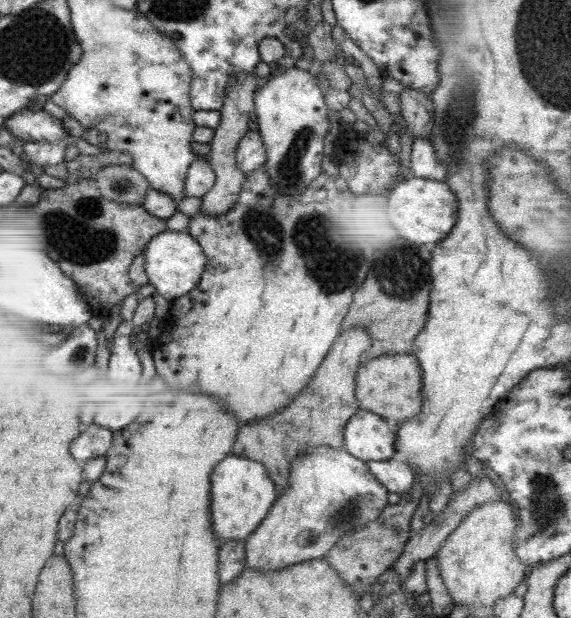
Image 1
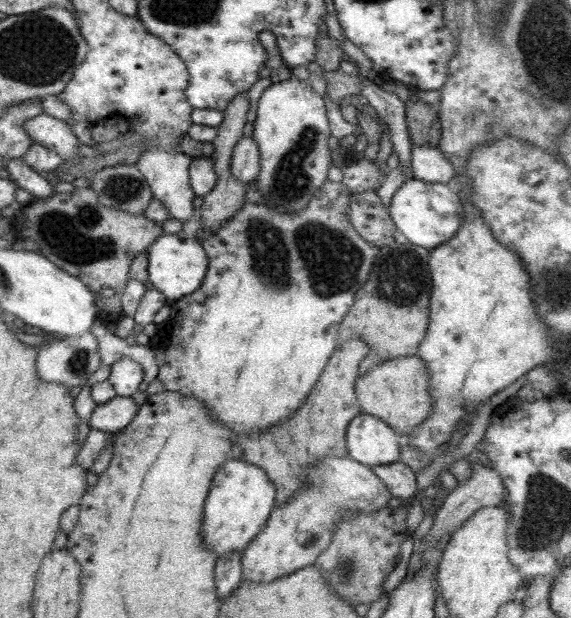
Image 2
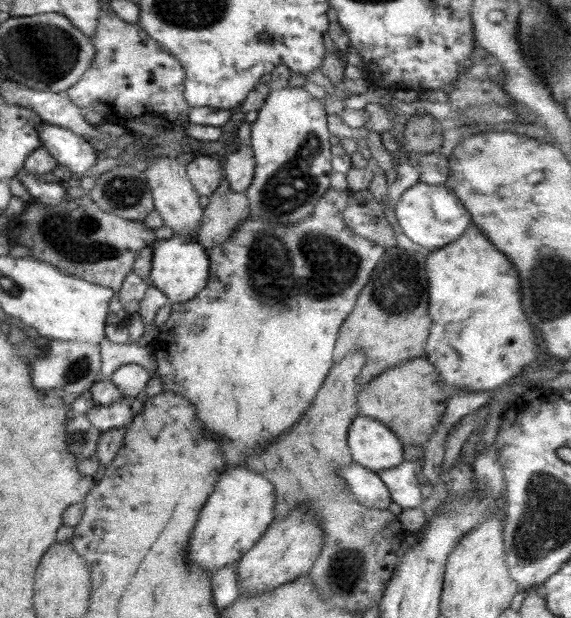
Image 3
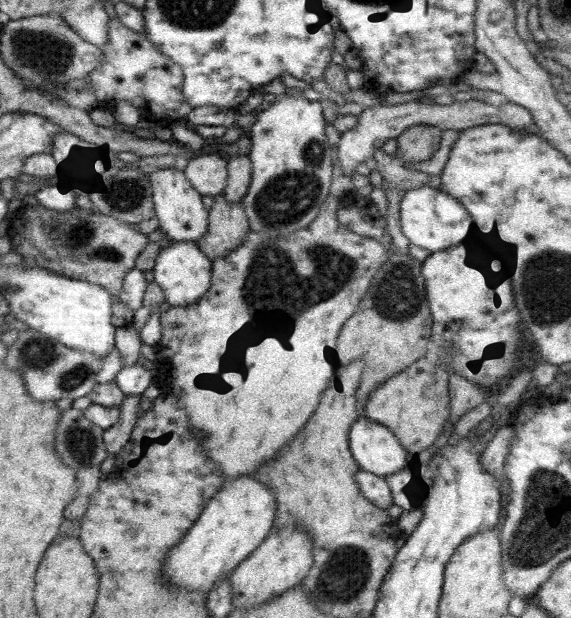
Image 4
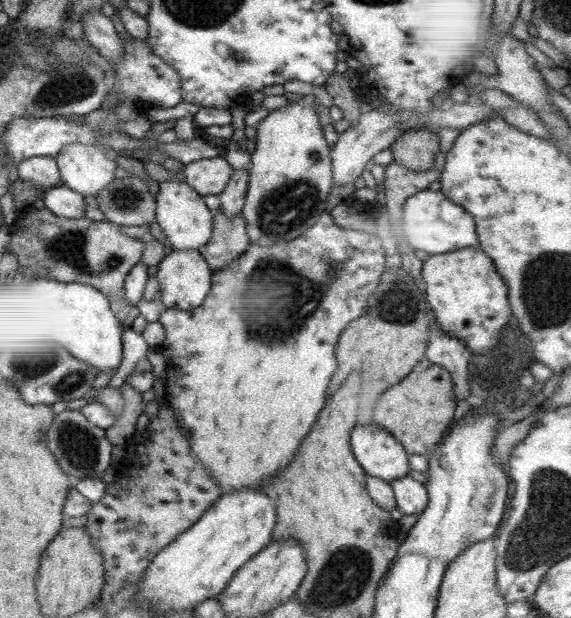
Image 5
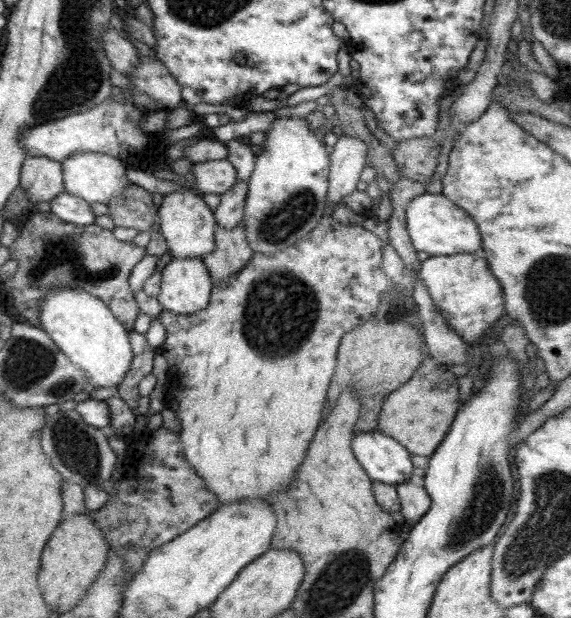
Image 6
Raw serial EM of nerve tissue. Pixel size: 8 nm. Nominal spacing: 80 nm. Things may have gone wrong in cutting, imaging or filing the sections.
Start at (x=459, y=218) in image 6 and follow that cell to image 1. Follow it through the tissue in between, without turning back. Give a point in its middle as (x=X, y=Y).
(x=422, y=210)

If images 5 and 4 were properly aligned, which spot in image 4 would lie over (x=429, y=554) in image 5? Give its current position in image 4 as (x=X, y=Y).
(x=429, y=554)

